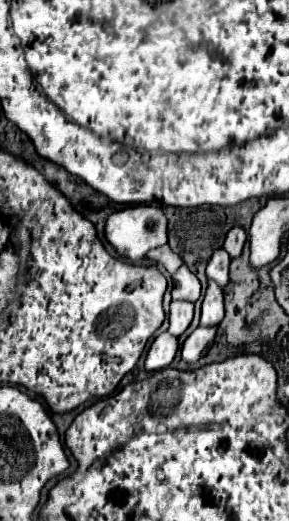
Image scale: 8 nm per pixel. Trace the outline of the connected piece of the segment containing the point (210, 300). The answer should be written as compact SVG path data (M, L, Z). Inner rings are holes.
M208 279L206 295L202 301L202 319L200 325L218 325L224 317L224 299L222 299L222 289L214 285L212 279Z

